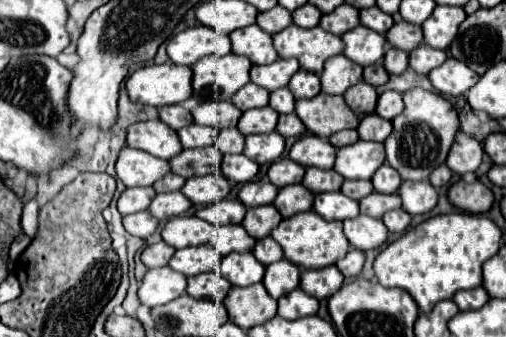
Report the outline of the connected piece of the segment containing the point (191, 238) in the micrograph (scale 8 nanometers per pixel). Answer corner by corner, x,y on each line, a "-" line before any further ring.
177,216
165,224
165,228
161,230
161,236
169,246
185,248
185,246
209,242
211,228
213,224
207,224
197,216

